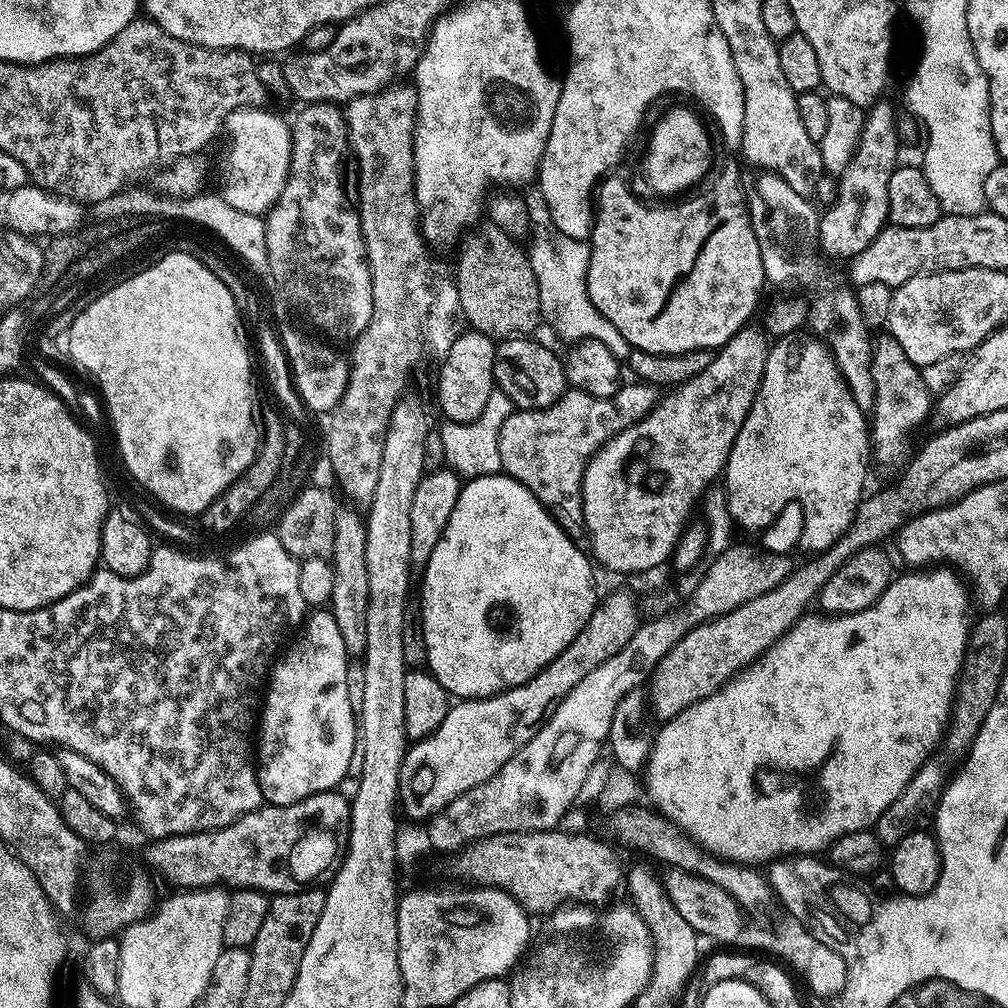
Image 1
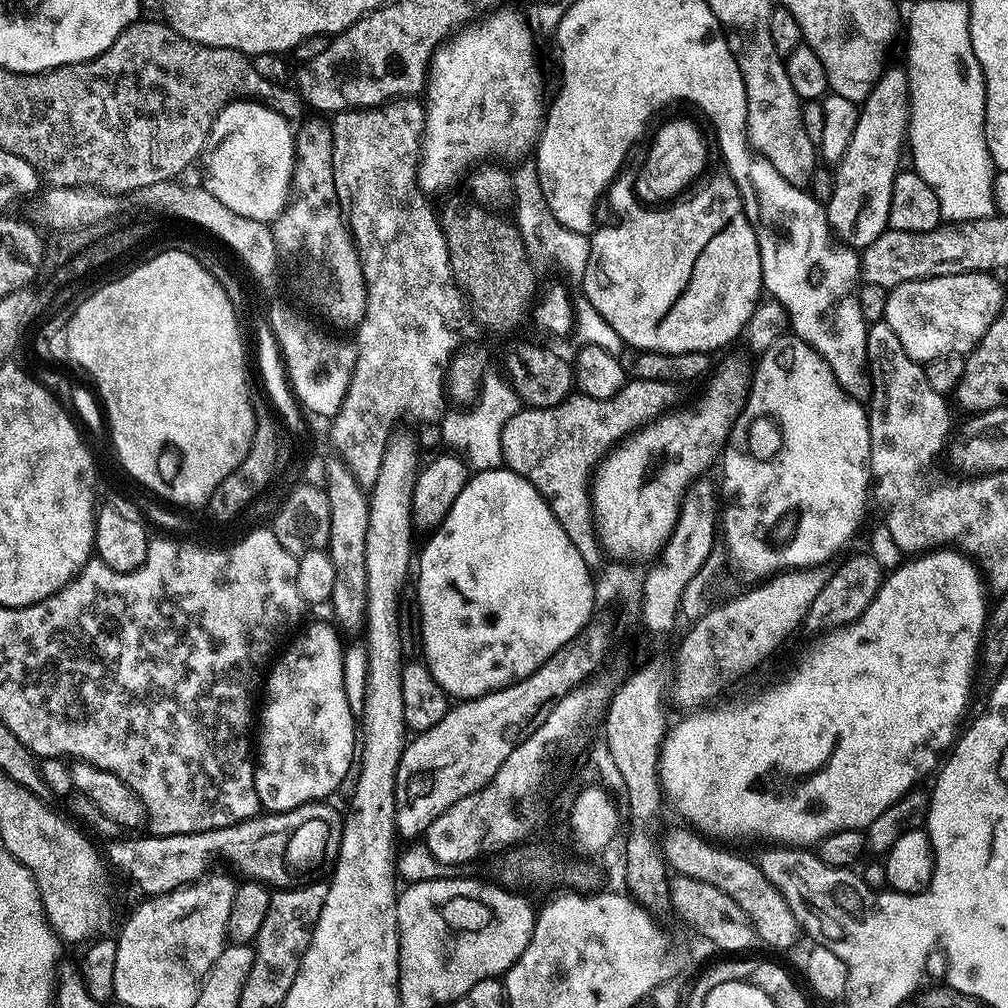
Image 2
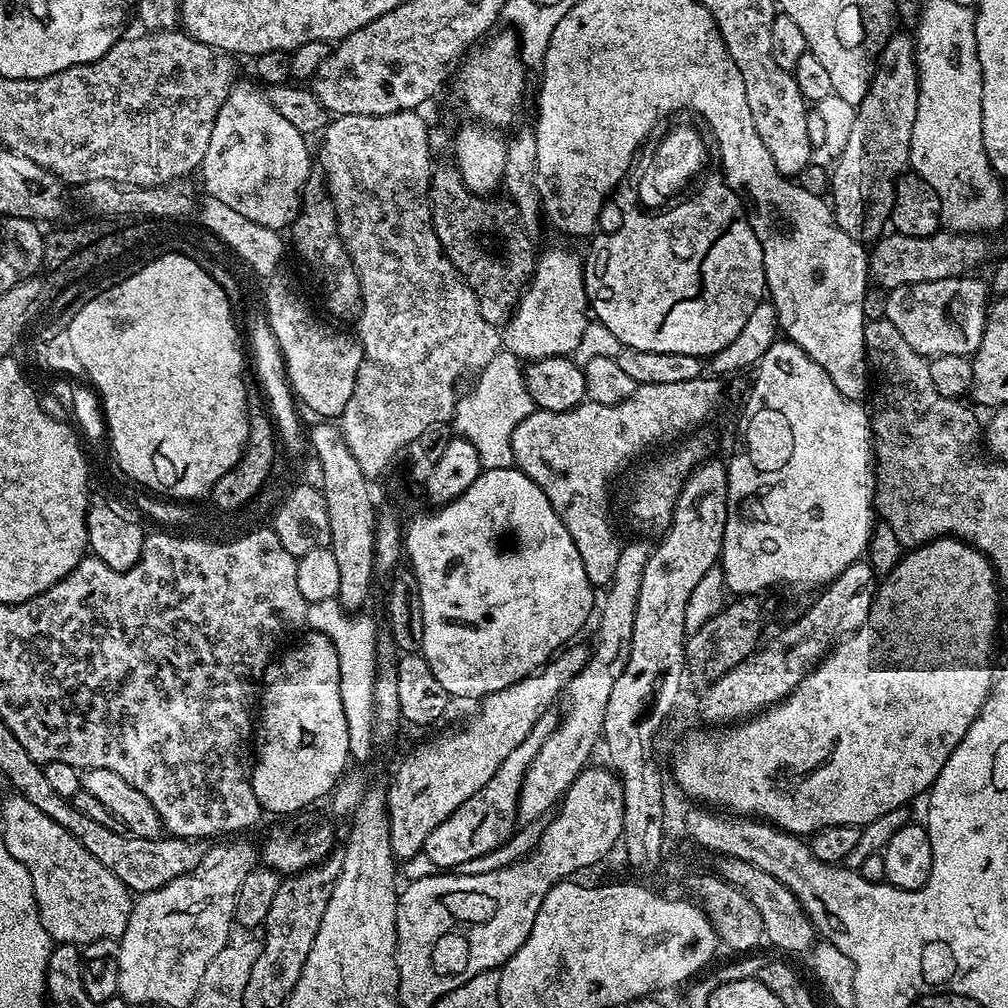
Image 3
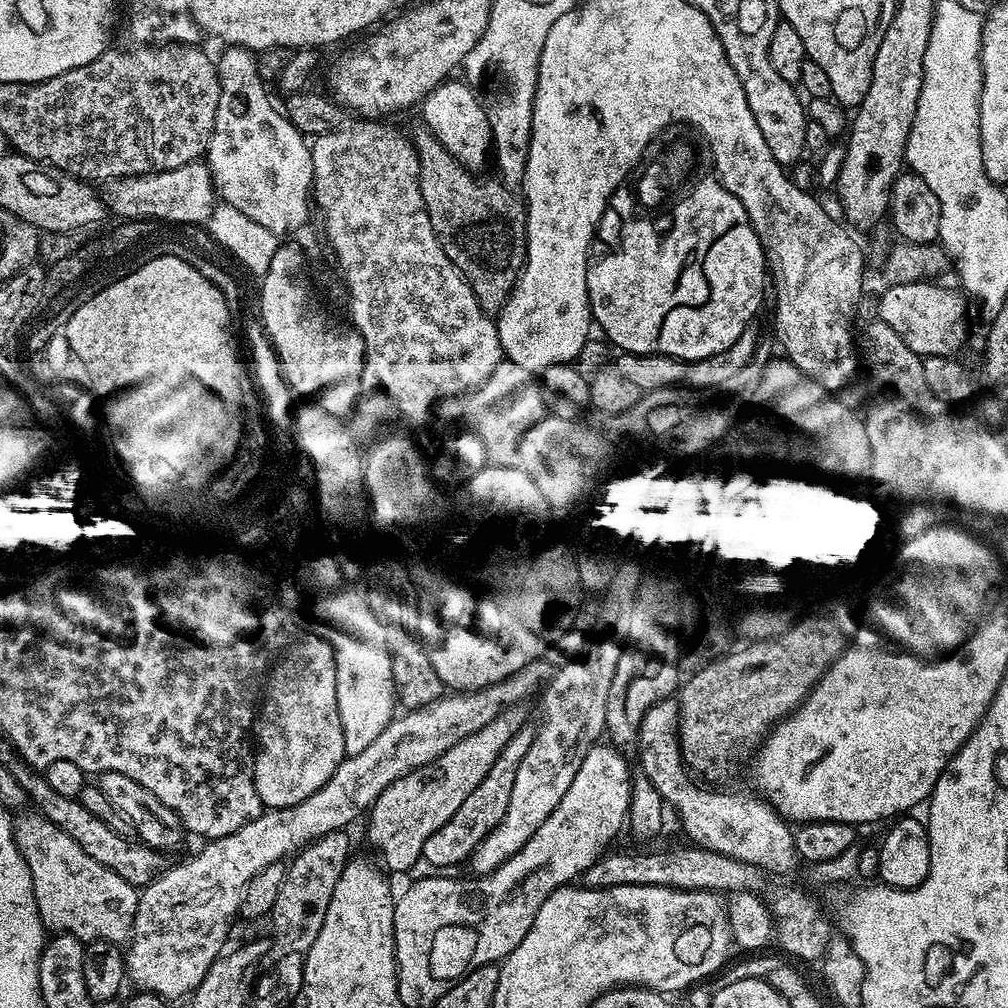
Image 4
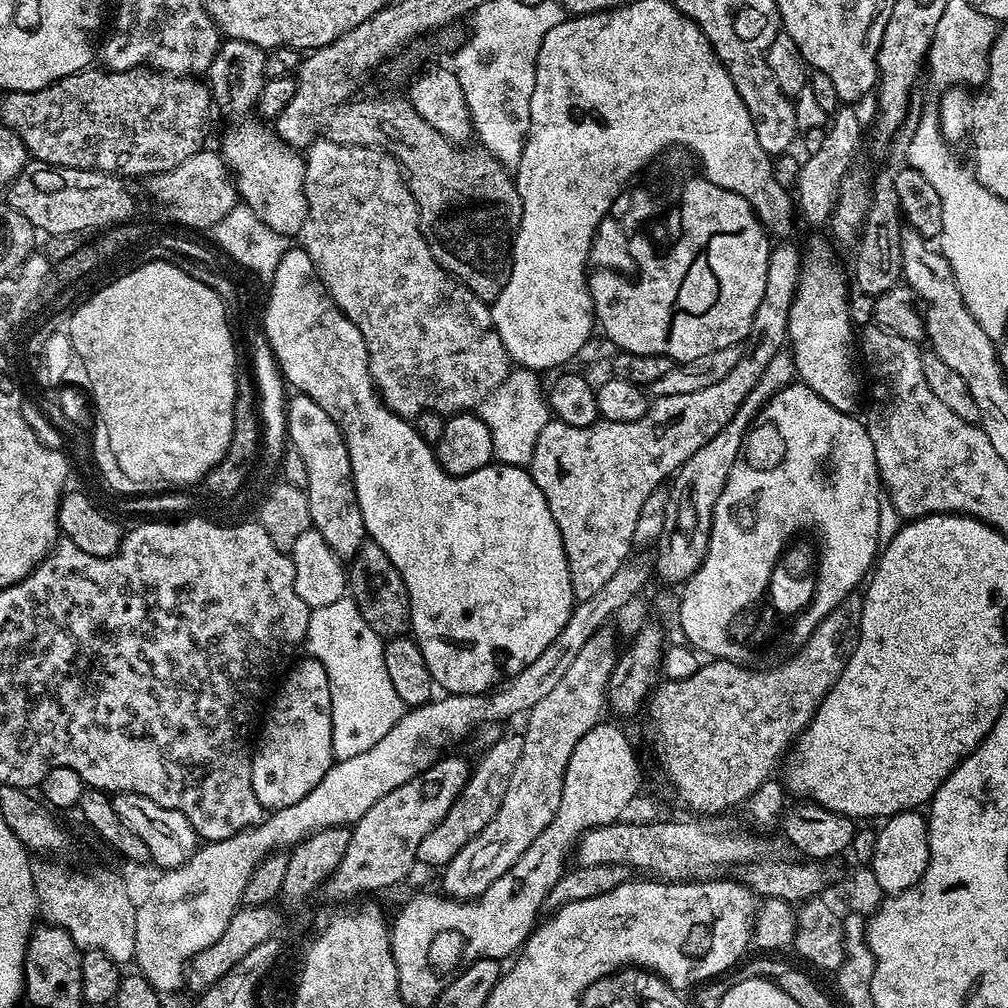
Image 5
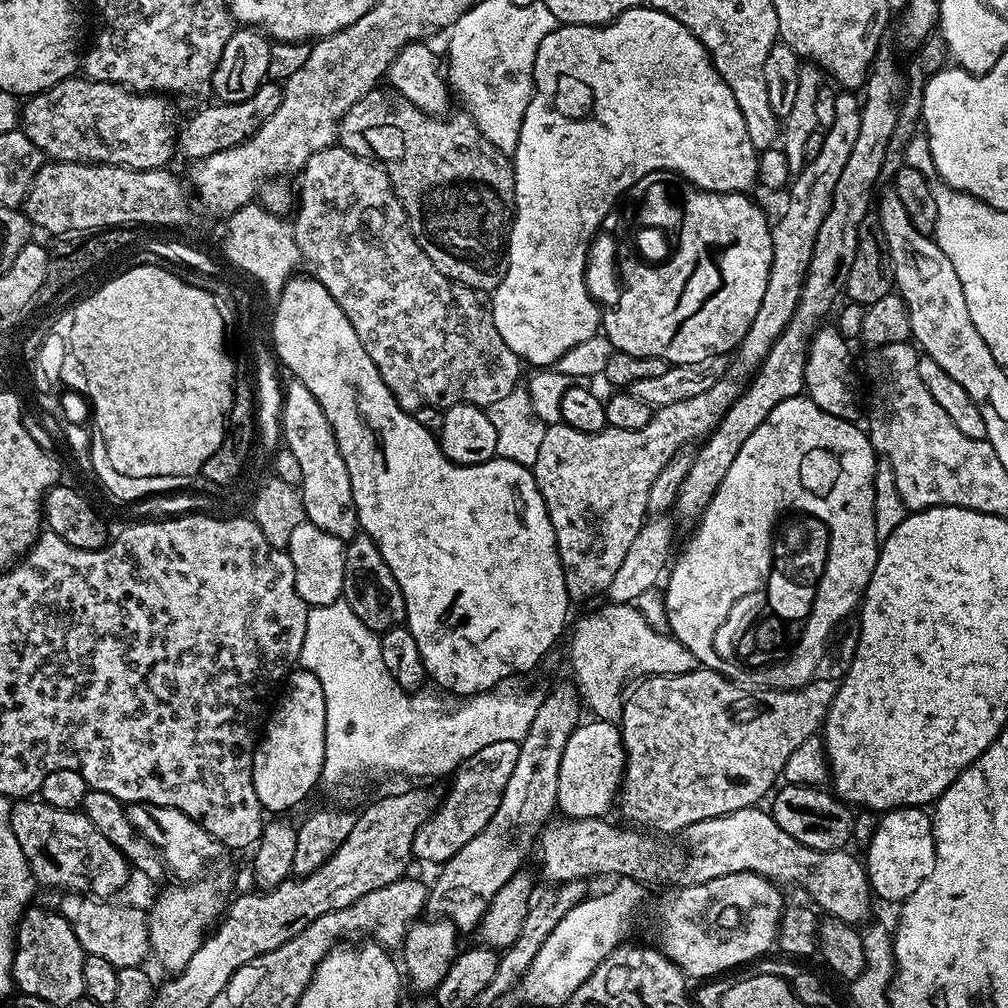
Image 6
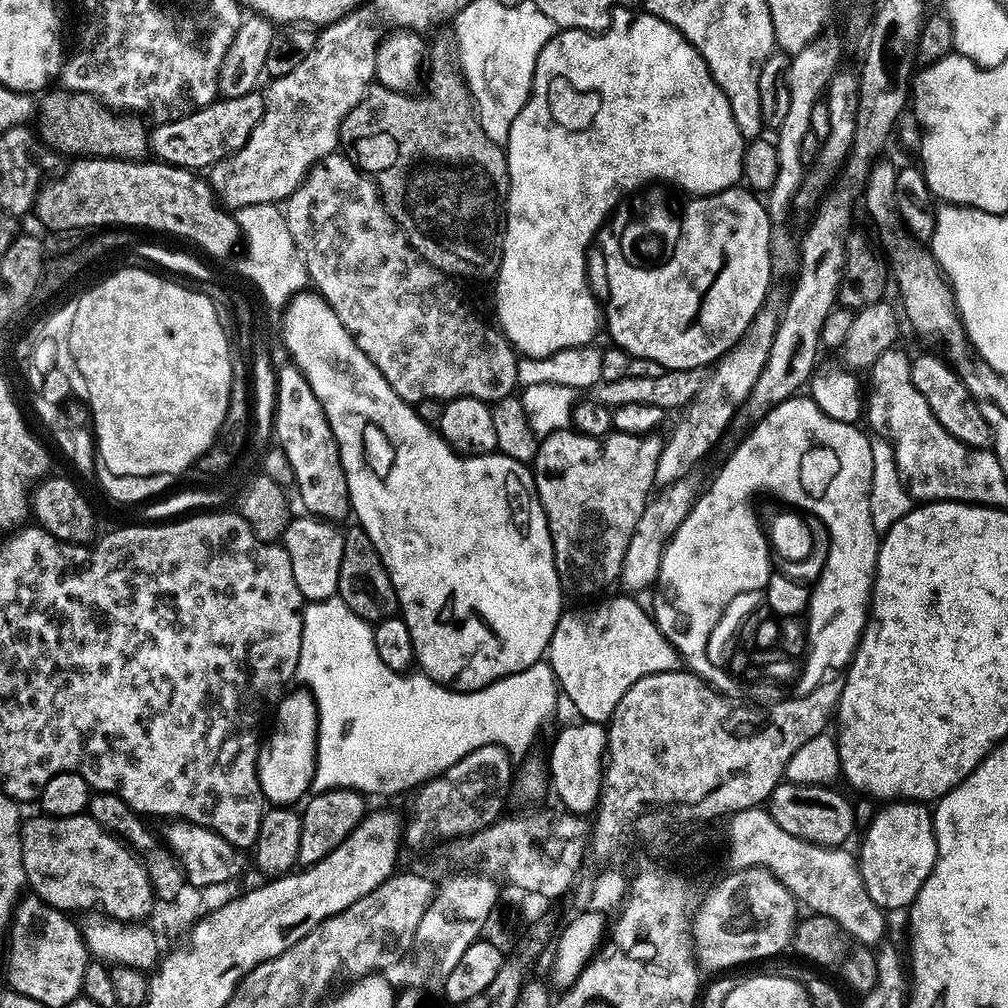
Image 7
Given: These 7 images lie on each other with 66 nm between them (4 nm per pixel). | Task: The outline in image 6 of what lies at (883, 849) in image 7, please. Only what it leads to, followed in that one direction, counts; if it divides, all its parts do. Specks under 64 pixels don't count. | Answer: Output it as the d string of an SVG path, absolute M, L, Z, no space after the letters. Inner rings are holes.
M923 807L893 808L879 817L879 824L874 830L873 838L866 847L868 857L863 857L862 863L868 874L868 887L881 900L902 902L926 882L930 870L934 870L936 857L936 840L932 837L932 818Z

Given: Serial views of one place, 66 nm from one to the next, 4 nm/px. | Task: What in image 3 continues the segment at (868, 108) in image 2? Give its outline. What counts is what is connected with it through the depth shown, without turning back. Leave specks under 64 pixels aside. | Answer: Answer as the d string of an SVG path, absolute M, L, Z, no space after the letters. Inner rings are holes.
M896 30L889 36L886 46L879 54L876 73L870 82L870 90L866 94L866 98L862 98L862 102L856 105L854 127L846 142L846 150L842 150L842 154L835 157L836 169L832 168L830 172L832 218L840 227L841 232L847 234L849 240L868 246L885 235L892 219L896 181L909 163L908 151L912 141L917 110L916 41L911 31Z

